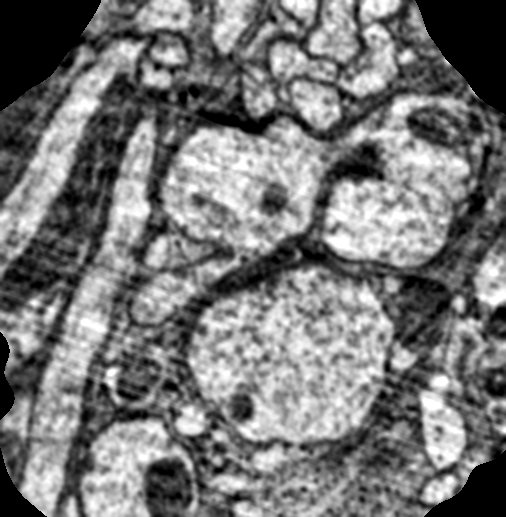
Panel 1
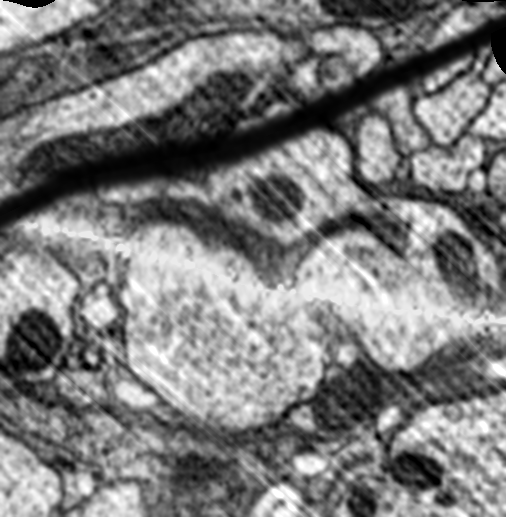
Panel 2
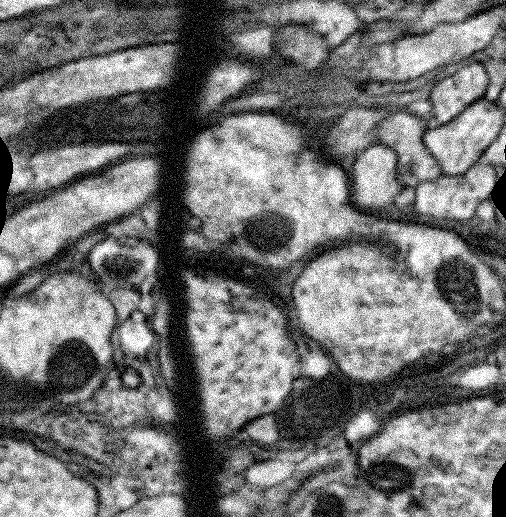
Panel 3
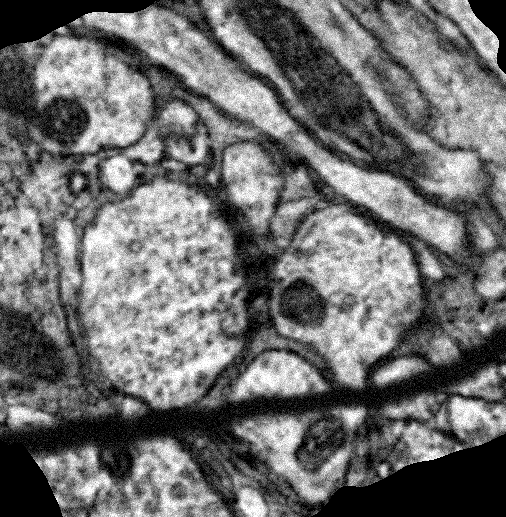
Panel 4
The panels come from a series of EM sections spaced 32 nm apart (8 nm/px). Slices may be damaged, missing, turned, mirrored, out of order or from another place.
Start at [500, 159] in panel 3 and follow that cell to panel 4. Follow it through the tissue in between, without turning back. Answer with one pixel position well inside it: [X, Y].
[473, 424]

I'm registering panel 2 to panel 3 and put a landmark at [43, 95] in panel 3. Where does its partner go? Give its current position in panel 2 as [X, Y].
[28, 129]

